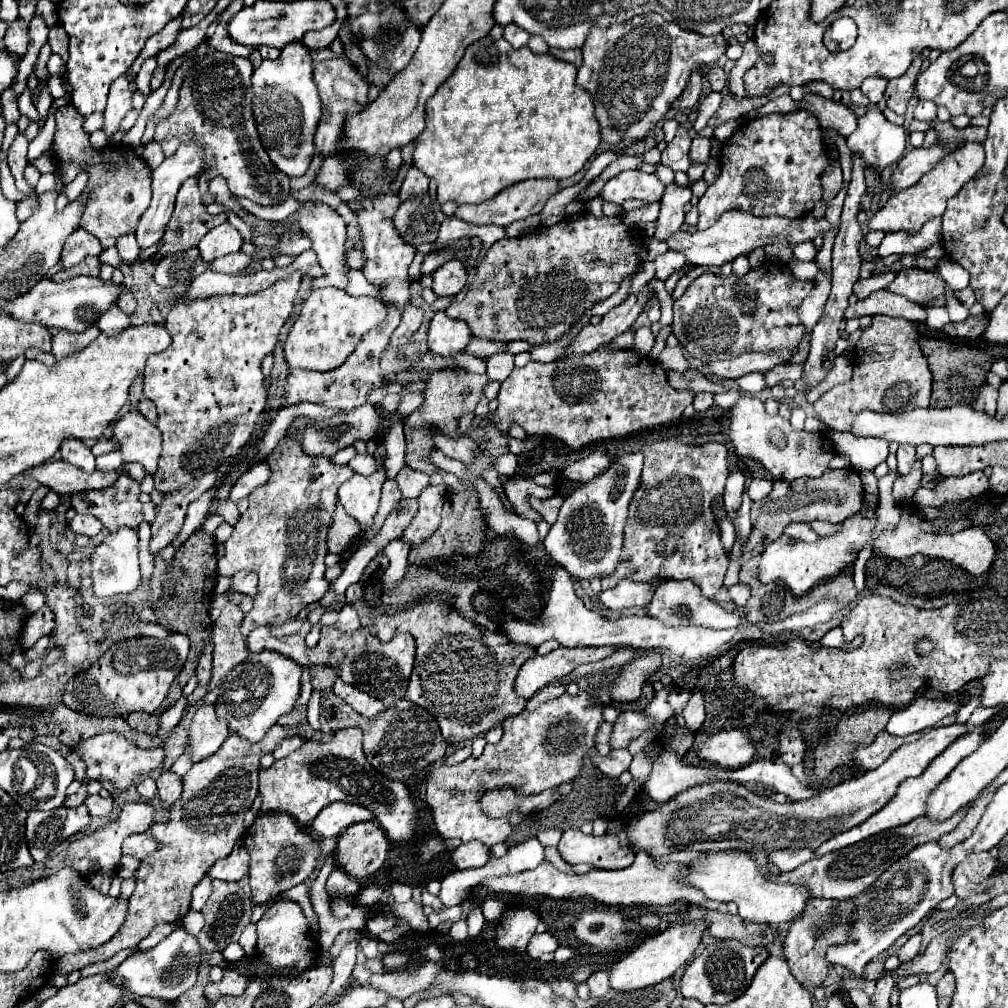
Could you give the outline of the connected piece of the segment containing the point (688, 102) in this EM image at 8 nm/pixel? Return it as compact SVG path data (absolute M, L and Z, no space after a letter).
M694 69L690 79L688 79L688 85L686 85L684 93L672 103L672 107L674 109L692 109L692 107L698 105L700 95L702 95L702 71Z

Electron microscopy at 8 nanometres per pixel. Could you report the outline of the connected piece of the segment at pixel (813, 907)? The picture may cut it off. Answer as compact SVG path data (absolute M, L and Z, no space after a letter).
M848 897L848 899L810 899L806 909L790 923L790 929L786 933L786 939L782 943L784 947L784 957L792 969L792 975L802 983L802 985L808 985L808 987L820 987L824 983L824 979L828 977L828 969L830 969L830 961L826 959L826 951L832 947L832 945L844 945L850 941L850 923L854 923L854 899Z

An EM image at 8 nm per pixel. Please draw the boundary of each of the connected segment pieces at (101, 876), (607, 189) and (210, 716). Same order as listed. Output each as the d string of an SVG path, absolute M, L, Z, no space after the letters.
M126 803L114 821L96 829L94 833L84 835L84 837L70 843L70 867L80 871L82 877L92 887L98 887L102 893L108 893L110 881L112 881L116 867L118 867L118 861L122 857L122 853L120 853L122 841L132 833L148 831L152 827L152 823L154 823L154 807L150 803Z
M636 169L612 177L604 185L600 197L614 205L622 205L626 199L642 199L646 203L654 203L662 199L662 193L664 193L662 181L656 175L648 175Z
M214 703L202 705L190 725L190 745L192 745L192 761L206 759L208 755L216 753L220 745L230 735L228 723L218 719Z

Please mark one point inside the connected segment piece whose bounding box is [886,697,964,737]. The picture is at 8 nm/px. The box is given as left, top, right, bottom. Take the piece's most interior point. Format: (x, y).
(922, 713)

